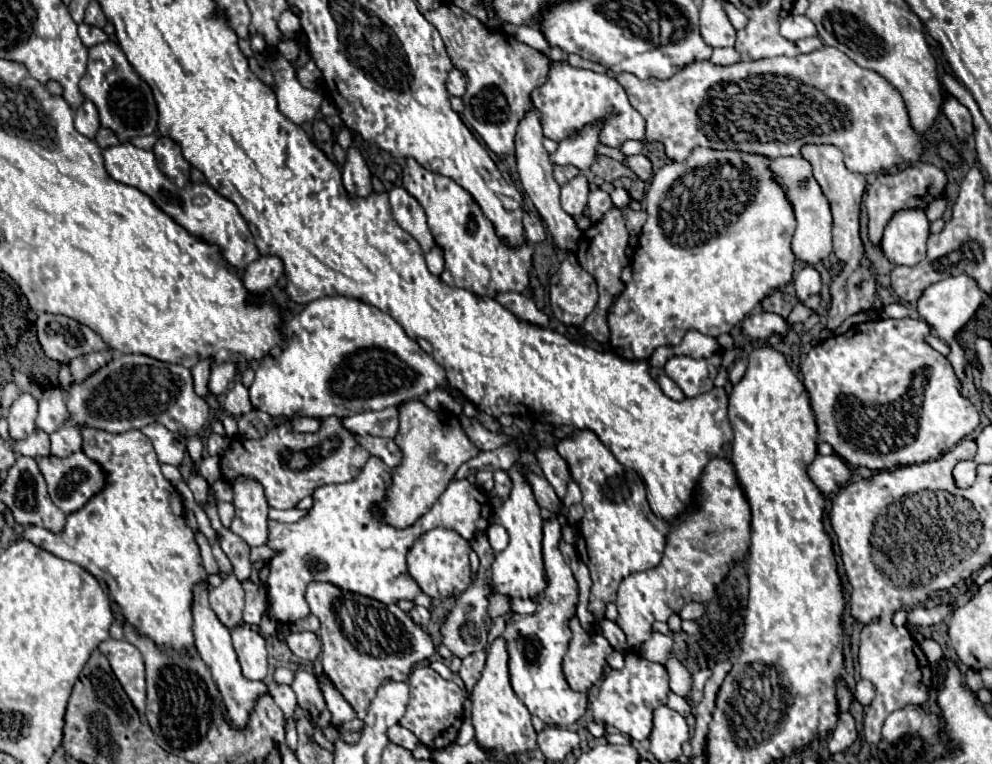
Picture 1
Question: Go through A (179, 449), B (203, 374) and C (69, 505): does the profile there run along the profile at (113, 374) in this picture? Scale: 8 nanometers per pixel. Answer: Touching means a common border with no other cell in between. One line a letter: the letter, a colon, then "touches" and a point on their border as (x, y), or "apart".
A: touches (165, 428)
B: touches (193, 386)
C: touches (65, 456)

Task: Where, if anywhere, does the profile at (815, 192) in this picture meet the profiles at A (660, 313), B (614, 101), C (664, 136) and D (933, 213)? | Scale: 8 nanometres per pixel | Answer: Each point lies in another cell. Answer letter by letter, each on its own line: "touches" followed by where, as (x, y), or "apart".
A: touches (792, 207)
B: apart
C: touches (786, 155)
D: apart

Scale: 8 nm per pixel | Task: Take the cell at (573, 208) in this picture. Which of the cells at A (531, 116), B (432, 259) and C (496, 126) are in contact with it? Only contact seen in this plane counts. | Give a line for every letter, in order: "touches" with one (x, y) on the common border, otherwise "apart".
A: touches (561, 205)
B: apart
C: apart

